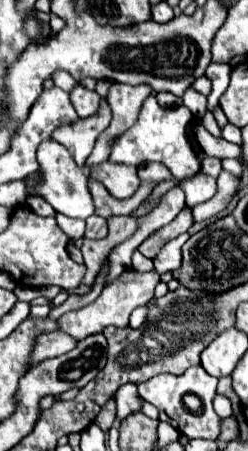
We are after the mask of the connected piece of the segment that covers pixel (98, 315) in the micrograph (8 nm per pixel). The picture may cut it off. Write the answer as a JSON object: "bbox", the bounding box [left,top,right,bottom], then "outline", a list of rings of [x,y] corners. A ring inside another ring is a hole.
{"bbox":[59,270,159,340],"outline":[[[125,270],[121,276],[113,278],[105,288],[103,292],[99,294],[99,298],[79,310],[73,310],[73,312],[67,312],[59,318],[59,326],[63,332],[71,334],[73,338],[77,340],[83,340],[87,338],[89,334],[99,334],[103,328],[107,326],[117,326],[117,328],[127,328],[129,326],[129,316],[131,312],[137,308],[137,306],[143,306],[147,304],[151,298],[153,298],[153,292],[155,292],[155,286],[159,284],[159,274],[153,270],[153,272],[137,272],[137,270]]]}

